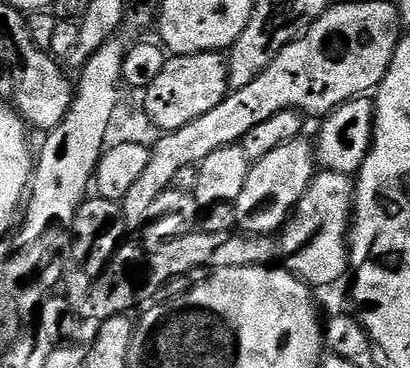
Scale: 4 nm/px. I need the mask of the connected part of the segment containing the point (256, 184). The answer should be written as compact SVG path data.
M306 137L289 141L273 149L273 153L265 153L261 161L252 163L251 172L245 177L245 189L241 189L235 198L238 226L252 235L274 236L291 218L316 174L315 149L312 140L309 141Z

